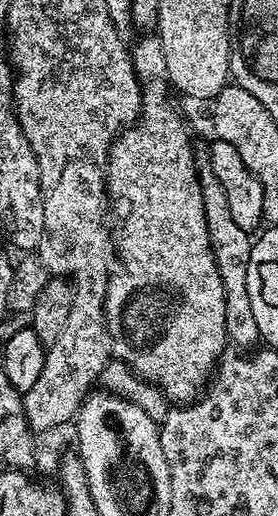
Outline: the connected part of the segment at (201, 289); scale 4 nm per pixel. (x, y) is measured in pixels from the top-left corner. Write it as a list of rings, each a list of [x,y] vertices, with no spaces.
[[[143,35],[136,45],[130,46],[131,62],[141,82],[143,104],[139,111],[139,120],[134,125],[123,130],[111,144],[111,152],[107,155],[107,191],[112,202],[120,201],[127,208],[123,217],[123,226],[119,229],[119,269],[107,278],[107,294],[103,304],[103,320],[107,326],[109,349],[118,360],[123,361],[137,375],[147,381],[152,381],[159,390],[167,396],[171,403],[190,403],[204,392],[205,386],[210,382],[219,358],[228,348],[227,328],[225,327],[225,287],[221,283],[221,275],[217,271],[217,263],[211,254],[211,240],[209,227],[205,223],[205,203],[201,203],[201,183],[195,153],[191,150],[191,137],[187,134],[187,125],[183,122],[181,114],[175,110],[171,97],[167,94],[169,82],[167,68],[165,67],[165,47],[161,47],[161,39],[157,35]]]

